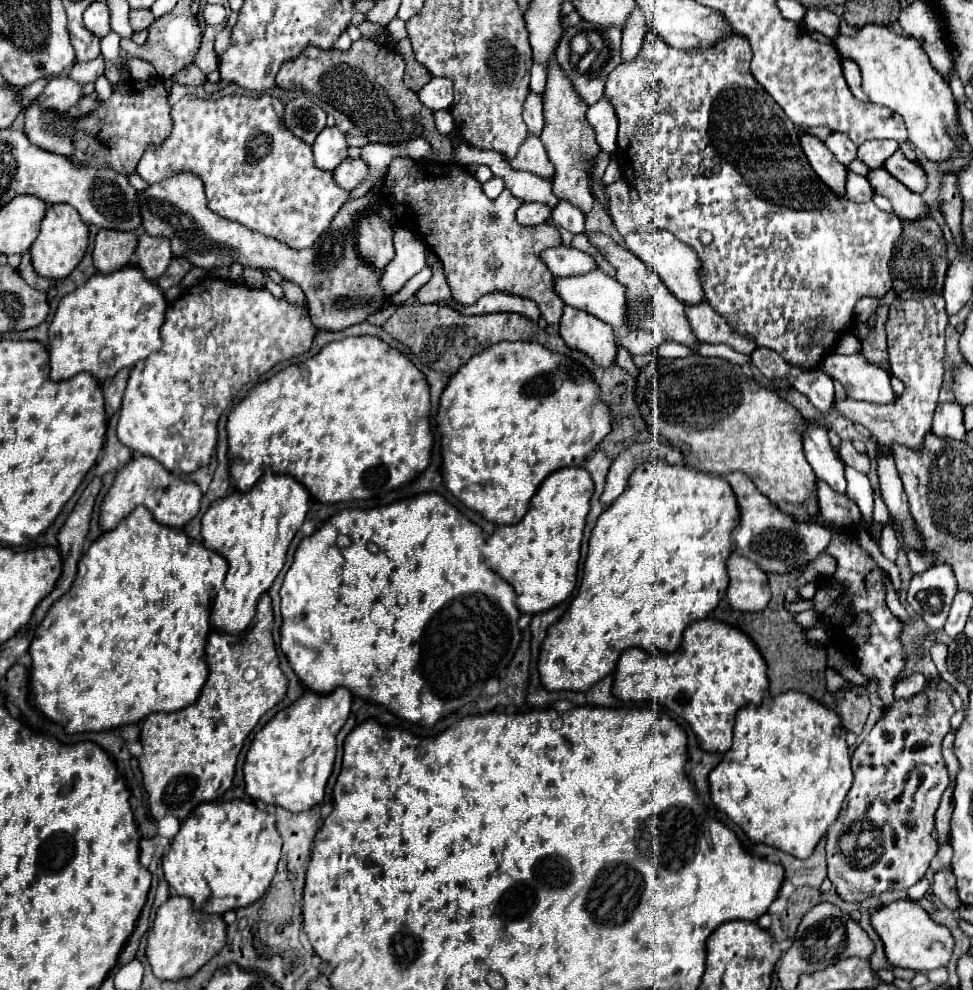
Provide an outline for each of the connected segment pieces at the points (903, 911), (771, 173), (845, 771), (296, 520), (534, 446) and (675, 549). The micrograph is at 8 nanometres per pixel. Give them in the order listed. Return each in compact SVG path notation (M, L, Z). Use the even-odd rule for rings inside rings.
M901 898L887 906L877 908L875 912L871 912L871 926L881 936L885 946L885 956L891 966L929 972L933 968L947 966L951 958L951 952L953 952L951 932L945 926L933 922L931 916L917 902Z
M649 32L649 34L645 36L645 40L643 40L643 46L641 46L639 54L637 54L631 62L619 64L619 66L611 72L611 76L609 76L607 84L605 84L605 98L613 104L615 114L617 114L617 120L619 120L617 146L619 146L619 162L621 162L621 166L623 166L623 178L627 180L627 184L629 184L630 187L637 190L639 195L636 203L631 203L629 207L638 204L639 211L641 211L642 208L649 208L649 214L647 214L647 216L649 216L649 224L655 224L655 226L661 228L661 230L669 230L669 232L675 234L679 240L683 240L685 244L689 244L691 248L695 248L695 252L699 254L701 264L703 264L701 280L703 280L705 298L707 298L709 306L715 308L715 312L719 312L721 316L727 316L727 320L731 320L733 324L737 324L739 332L751 332L751 336L755 336L755 340L759 340L759 346L765 346L765 348L775 350L777 354L783 356L785 362L789 362L789 364L799 364L799 366L815 366L815 364L819 364L821 358L825 356L825 350L827 350L843 332L847 332L847 330L851 328L851 322L853 322L853 306L855 306L855 302L857 302L861 296L877 296L877 298L879 298L879 296L885 296L885 294L891 290L889 260L891 260L891 250L893 250L893 246L895 246L895 242L897 242L897 238L899 238L899 234L901 234L901 220L899 220L895 214L889 214L889 212L879 210L873 202L855 204L855 202L847 202L847 200L835 198L835 194L833 194L833 192L819 180L819 176L813 172L813 168L811 168L811 164L809 164L809 160L807 160L807 156L805 156L805 152L803 152L803 148L801 148L801 142L799 142L799 128L795 130L795 124L787 118L787 114L783 112L783 108L779 108L779 104L775 104L775 100L771 100L771 96L767 94L767 90L761 88L761 86L753 80L753 76L751 76L751 72L749 72L749 62L751 62L749 44L747 44L747 40L743 40L739 34L735 34L735 36L731 36L731 38L727 38L727 40L723 40L723 42L719 42L715 48L709 48L709 50L705 50L705 52L679 52L679 50L675 50L675 48L669 48L669 46L665 44L665 40L663 40L661 36L657 36L657 32ZM703 230L707 230L707 232L713 234L713 242L707 244L707 246L701 244L701 240L699 240L699 234L701 234Z
M795 690L765 698L759 706L747 704L739 708L733 746L709 774L711 798L715 806L737 826L741 826L753 844L773 846L801 860L813 854L827 828L837 820L851 784L853 772L849 768L845 730L839 720L835 720L835 712Z
M267 472L249 492L233 492L211 504L201 520L203 544L223 554L229 562L229 572L223 582L225 590L219 590L211 608L213 630L237 636L249 628L257 602L281 572L287 548L305 522L307 510L307 490L297 480L291 480L291 476L275 476L271 472Z
M499 342L475 354L445 386L437 426L441 434L443 482L451 494L485 520L501 526L517 524L541 482L565 466L583 466L599 440L611 428L611 414L599 400L599 388L589 372L563 354L549 352L537 342Z
M665 462L639 464L623 494L599 516L591 532L585 574L569 610L549 626L539 652L539 678L545 690L583 692L615 670L623 650L643 648L675 652L687 624L707 618L727 590L727 556L731 534L739 520L735 494L721 476L669 466Z

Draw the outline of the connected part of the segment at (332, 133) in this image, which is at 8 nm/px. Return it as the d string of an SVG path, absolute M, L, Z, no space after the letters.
M325 126L313 142L313 162L319 170L335 170L347 158L345 134L335 126Z

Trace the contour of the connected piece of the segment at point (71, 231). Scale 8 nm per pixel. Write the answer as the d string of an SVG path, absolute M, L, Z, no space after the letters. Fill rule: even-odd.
M71 204L49 206L45 212L45 218L41 222L39 236L35 238L35 242L29 248L35 272L49 280L67 278L73 272L73 268L81 262L81 258L87 250L87 242L89 242L87 236L89 236L89 228L83 224L79 212L75 212L75 208L71 208Z

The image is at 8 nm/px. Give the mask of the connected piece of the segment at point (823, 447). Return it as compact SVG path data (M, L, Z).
M805 418L805 428L803 428L803 450L815 476L827 482L835 492L845 494L845 488L847 488L845 472L843 472L845 464L833 452L827 430L821 424L809 422L807 418Z

